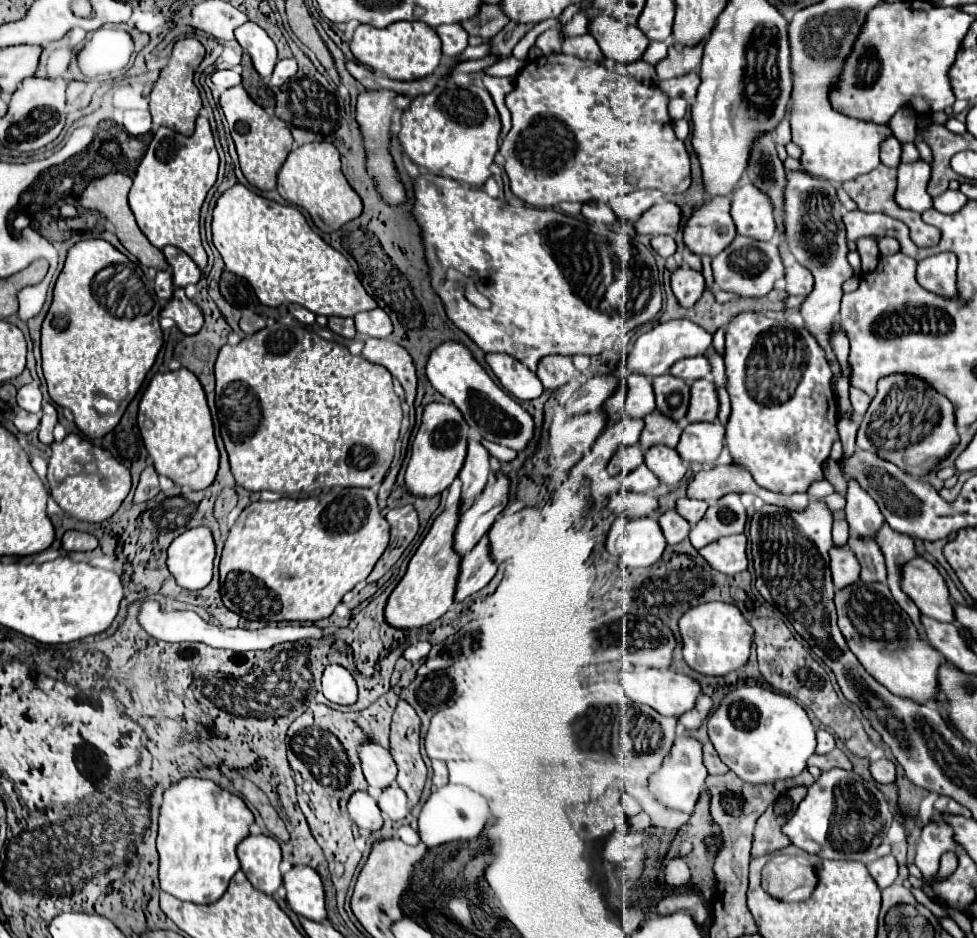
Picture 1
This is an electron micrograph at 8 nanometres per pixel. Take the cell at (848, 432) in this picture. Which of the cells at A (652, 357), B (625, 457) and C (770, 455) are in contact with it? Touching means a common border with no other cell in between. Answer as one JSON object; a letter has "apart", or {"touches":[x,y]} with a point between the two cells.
{"A":"apart","B":"apart","C":{"touches":[837,426]}}

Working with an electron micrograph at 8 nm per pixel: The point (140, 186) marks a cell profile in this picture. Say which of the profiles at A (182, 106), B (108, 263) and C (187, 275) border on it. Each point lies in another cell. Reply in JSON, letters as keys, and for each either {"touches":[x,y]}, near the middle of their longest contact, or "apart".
{"A":{"touches":[176,130]},"B":"apart","C":{"touches":[186,254]}}

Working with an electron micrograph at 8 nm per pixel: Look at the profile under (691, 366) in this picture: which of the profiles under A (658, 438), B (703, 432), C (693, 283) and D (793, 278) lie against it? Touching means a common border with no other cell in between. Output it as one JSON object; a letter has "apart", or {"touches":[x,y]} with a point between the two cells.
{"A":"apart","B":"apart","C":"apart","D":"apart"}

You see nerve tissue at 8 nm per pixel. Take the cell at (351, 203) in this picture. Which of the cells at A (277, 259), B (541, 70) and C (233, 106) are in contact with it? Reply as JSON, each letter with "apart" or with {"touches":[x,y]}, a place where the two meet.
{"A":{"touches":[296,206]},"B":"apart","C":{"touches":[281,166]}}

